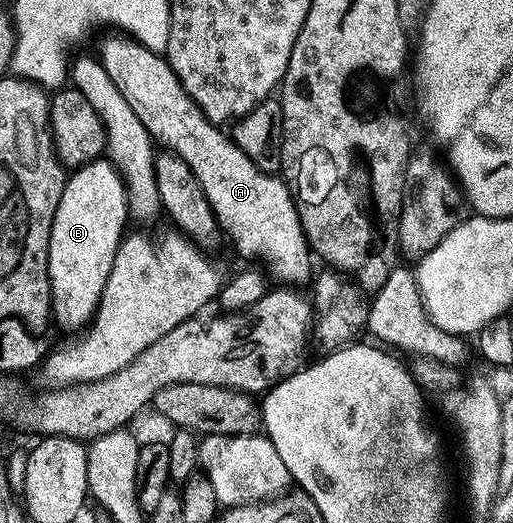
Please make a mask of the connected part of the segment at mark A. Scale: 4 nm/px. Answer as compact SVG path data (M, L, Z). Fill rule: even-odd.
M111 33L111 36L100 45L97 50L97 58L103 64L105 73L117 85L121 97L129 101L129 109L141 117L141 125L151 134L156 144L162 145L166 150L174 151L193 169L205 197L215 214L215 220L224 232L231 234L231 243L247 259L260 259L271 266L269 275L279 285L299 285L312 278L311 259L313 252L307 244L307 238L303 232L303 226L299 220L299 208L295 202L295 196L288 184L278 174L263 171L239 146L234 138L227 135L222 126L210 123L201 113L201 109L189 97L189 93L183 87L183 83L175 76L173 69L167 64L162 54L150 51L148 47L138 43L137 40L123 33Z

